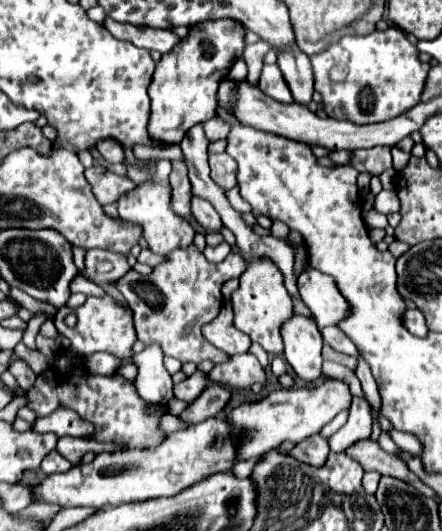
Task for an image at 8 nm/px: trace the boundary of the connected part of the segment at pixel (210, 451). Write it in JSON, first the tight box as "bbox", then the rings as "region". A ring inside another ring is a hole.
{"bbox":[31,419,235,509],"region":[[[207,419],[203,423],[197,423],[189,429],[175,431],[165,437],[165,441],[157,449],[119,449],[113,453],[99,453],[95,459],[87,465],[75,465],[65,473],[53,473],[47,475],[41,483],[31,485],[35,503],[55,503],[59,507],[95,507],[101,509],[105,505],[123,505],[123,503],[137,503],[137,501],[147,501],[147,499],[157,499],[157,497],[171,497],[173,493],[179,493],[181,489],[213,475],[213,473],[223,473],[229,471],[235,459],[235,441],[231,435],[235,429],[225,423],[223,419]],[[223,435],[225,445],[215,447],[215,439]]]}

